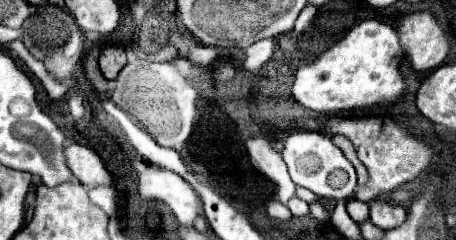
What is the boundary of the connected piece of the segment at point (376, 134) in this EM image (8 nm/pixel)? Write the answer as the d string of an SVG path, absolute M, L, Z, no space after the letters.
M368 117L368 119L332 119L328 123L326 131L330 135L342 133L344 137L348 137L354 143L360 161L368 169L366 189L355 191L355 198L366 203L372 201L372 199L376 199L380 193L394 191L398 185L416 179L422 171L428 169L428 165L432 161L432 155L434 155L432 149L426 143L414 139L408 131L404 131L392 119L386 119L386 117L384 119L380 119L380 117Z

